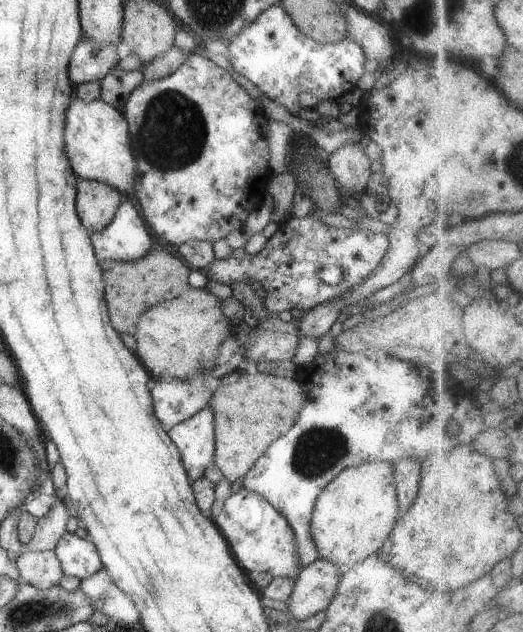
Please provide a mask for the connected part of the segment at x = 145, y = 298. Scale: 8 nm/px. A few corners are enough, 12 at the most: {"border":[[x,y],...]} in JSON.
{"border":[[165,250],[100,261],[111,324],[186,294],[192,272]]}

